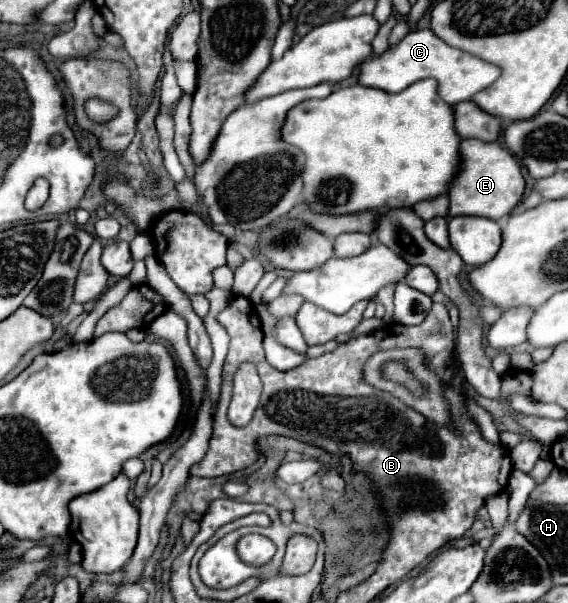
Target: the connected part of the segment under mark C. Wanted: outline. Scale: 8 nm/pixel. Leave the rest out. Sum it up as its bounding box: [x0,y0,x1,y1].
[360,30,500,106]

